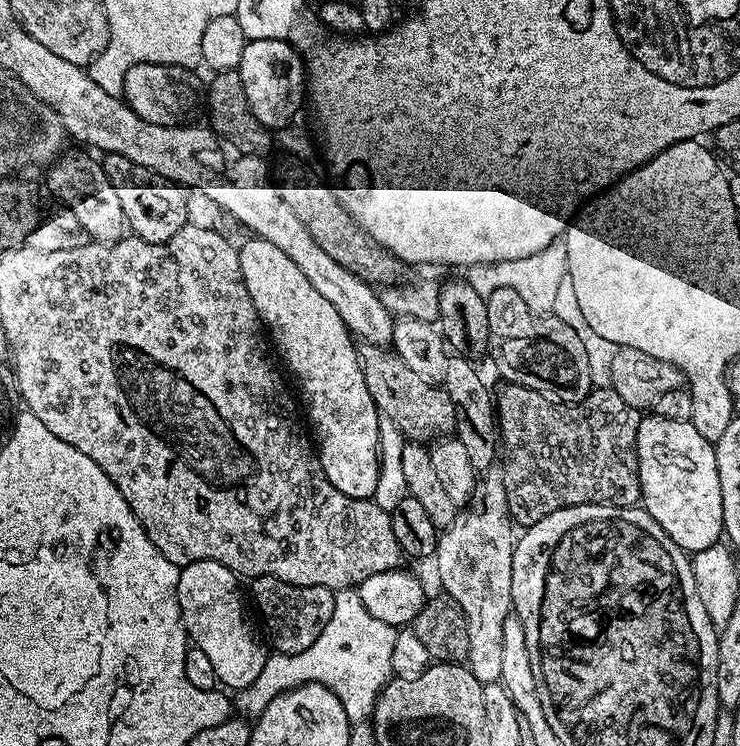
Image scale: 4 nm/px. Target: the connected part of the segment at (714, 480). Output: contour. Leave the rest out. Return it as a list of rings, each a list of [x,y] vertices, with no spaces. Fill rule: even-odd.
[[[648,414],[641,419],[638,426],[638,470],[640,471],[640,499],[643,511],[650,514],[654,522],[668,537],[689,554],[706,550],[721,539],[724,530],[722,514],[722,486],[718,482],[718,462],[713,441],[702,438],[698,430],[694,430],[691,420],[674,422],[674,418],[662,418]]]

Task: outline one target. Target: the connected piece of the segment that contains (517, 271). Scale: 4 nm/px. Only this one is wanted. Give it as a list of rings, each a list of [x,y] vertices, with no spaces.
[[[563,239],[555,240],[546,250],[538,254],[530,254],[530,258],[514,258],[514,262],[498,262],[497,264],[472,264],[466,269],[466,279],[478,294],[489,296],[496,290],[509,288],[519,294],[522,302],[526,302],[536,312],[548,314],[552,312],[558,289],[568,279],[568,255]]]

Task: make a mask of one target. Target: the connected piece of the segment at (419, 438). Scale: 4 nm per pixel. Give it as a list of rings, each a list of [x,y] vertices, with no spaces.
[[[363,345],[359,349],[362,374],[366,378],[366,390],[374,398],[381,416],[390,418],[394,426],[408,442],[435,442],[451,437],[456,431],[454,402],[450,402],[443,387],[430,383],[419,374],[414,374],[395,351],[378,346]]]

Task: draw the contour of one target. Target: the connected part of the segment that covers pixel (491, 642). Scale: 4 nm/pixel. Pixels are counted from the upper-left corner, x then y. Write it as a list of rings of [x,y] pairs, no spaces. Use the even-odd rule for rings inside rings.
[[[489,471],[479,481],[478,495],[464,511],[439,533],[434,563],[443,593],[454,598],[466,614],[470,635],[468,667],[480,684],[493,684],[499,681],[502,672],[502,626],[513,611],[514,525],[508,514],[504,478],[499,471]]]

